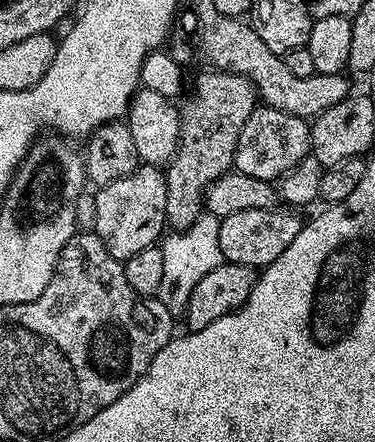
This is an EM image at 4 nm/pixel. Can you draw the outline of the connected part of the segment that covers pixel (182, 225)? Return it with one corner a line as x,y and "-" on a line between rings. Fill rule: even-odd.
203,69
196,77
187,100
178,104
179,149
175,158
165,167
165,213
167,227
172,232
186,231
189,225
193,225
204,214
207,191
213,181
234,168
237,137
241,137
241,129
245,121
249,121
249,113
253,113
256,106
255,87
244,75

